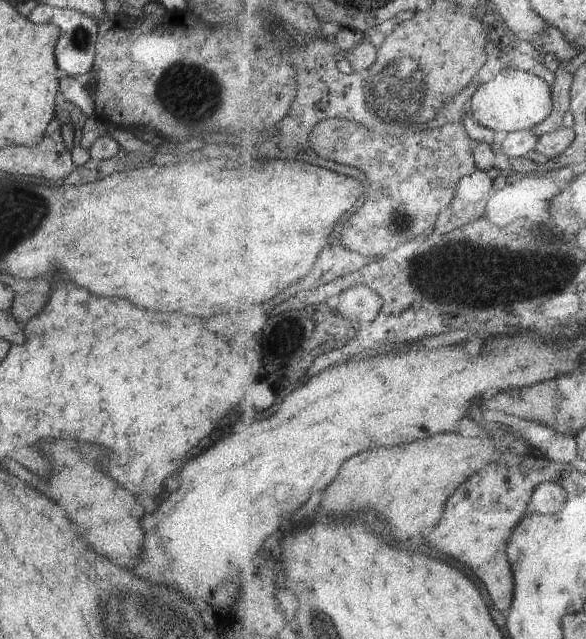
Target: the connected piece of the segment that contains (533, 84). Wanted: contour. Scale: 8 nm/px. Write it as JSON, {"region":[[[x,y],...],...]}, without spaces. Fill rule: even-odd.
{"region":[[[504,66],[494,78],[477,88],[471,99],[472,116],[500,137],[520,130],[530,130],[541,124],[553,111],[552,84],[528,70]]]}

